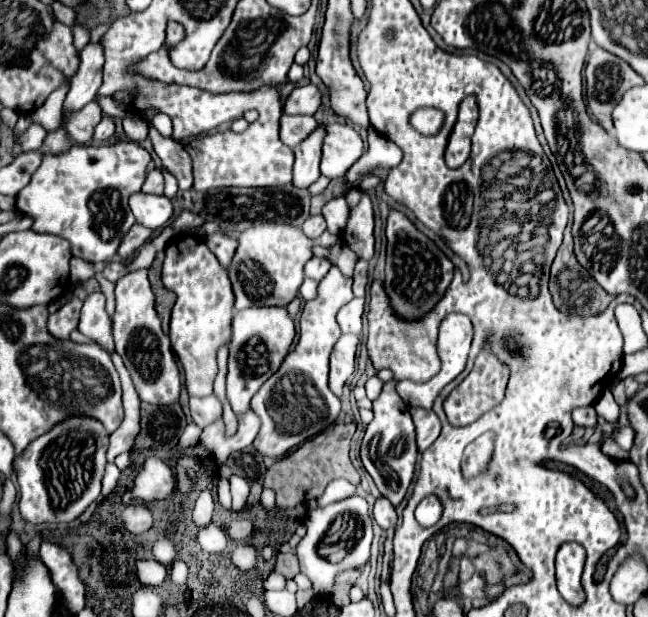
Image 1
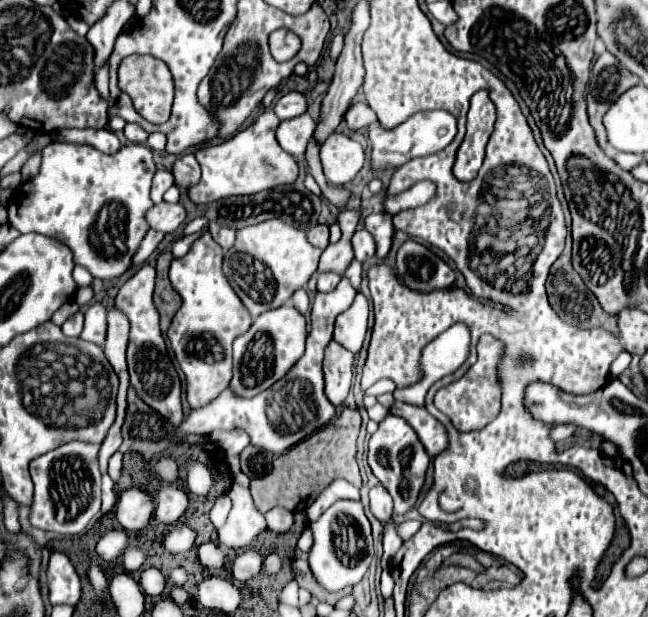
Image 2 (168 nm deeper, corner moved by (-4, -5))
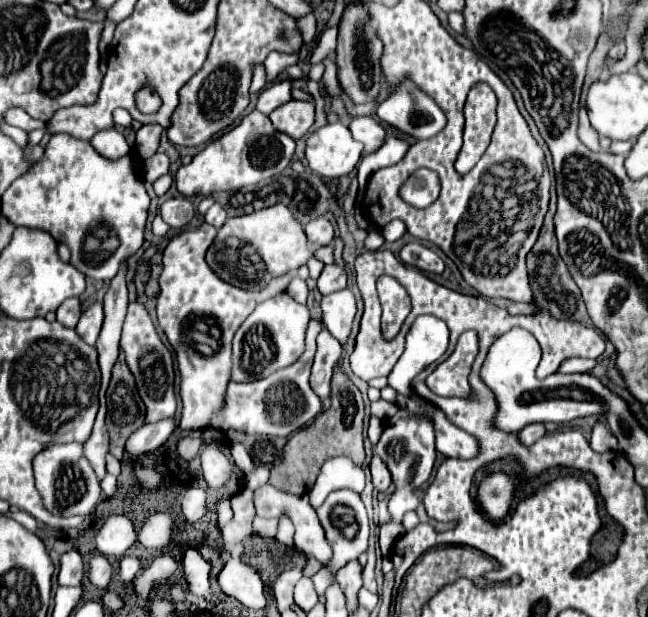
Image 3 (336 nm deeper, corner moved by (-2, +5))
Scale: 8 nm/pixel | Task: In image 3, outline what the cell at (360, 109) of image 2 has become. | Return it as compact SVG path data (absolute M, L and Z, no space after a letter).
M355 117L351 121L349 129L353 133L353 139L357 139L359 143L365 145L363 155L379 149L383 143L383 137L385 137L385 129L381 125L377 125L371 117Z

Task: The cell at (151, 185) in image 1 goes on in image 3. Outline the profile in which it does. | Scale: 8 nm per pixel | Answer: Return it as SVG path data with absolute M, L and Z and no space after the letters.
M155 153L143 165L143 177L147 183L155 183L161 175L169 173L169 157L165 153Z

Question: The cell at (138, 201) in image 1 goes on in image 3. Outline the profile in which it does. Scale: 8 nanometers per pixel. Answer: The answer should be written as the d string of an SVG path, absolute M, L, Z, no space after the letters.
M173 197L173 199L167 199L159 207L159 215L167 225L171 225L175 229L181 229L193 219L195 207L187 197Z

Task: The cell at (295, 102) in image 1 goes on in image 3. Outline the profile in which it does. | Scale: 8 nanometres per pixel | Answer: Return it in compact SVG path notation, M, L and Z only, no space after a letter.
M279 81L279 83L273 83L271 87L265 87L259 95L259 101L257 101L257 109L261 113L271 113L273 109L281 107L283 103L291 101L291 81Z

